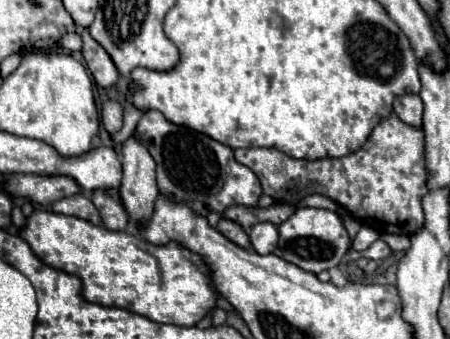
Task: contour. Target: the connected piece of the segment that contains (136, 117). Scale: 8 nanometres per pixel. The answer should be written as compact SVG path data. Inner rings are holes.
M127 102L125 106L123 106L123 110L125 110L125 124L123 124L123 128L119 130L119 132L110 135L111 139L115 143L123 143L133 132L135 132L135 126L137 126L137 122L141 120L141 116L145 114L143 110L139 110L139 108L135 108L131 102Z

